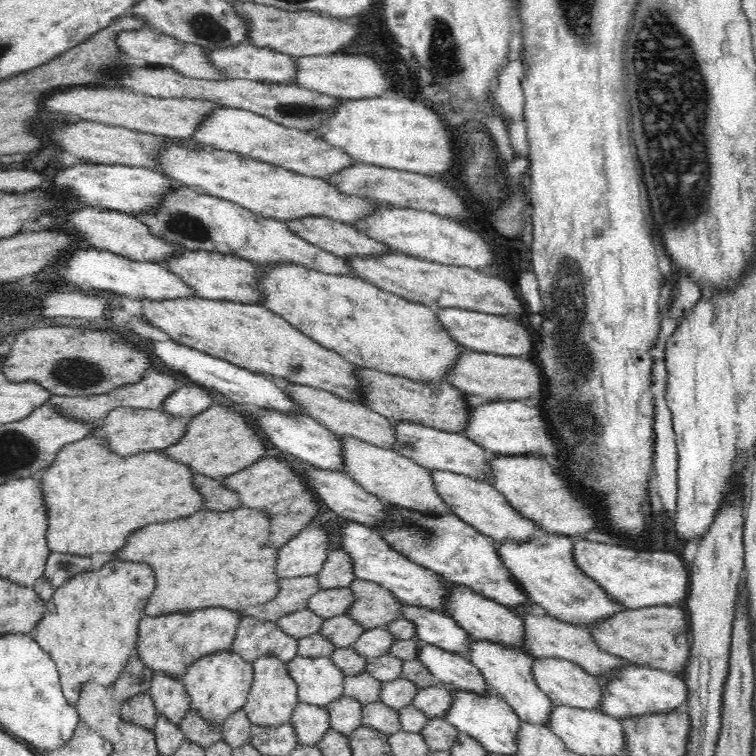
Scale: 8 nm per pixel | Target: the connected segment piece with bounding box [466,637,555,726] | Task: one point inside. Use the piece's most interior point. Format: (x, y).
(508, 671)

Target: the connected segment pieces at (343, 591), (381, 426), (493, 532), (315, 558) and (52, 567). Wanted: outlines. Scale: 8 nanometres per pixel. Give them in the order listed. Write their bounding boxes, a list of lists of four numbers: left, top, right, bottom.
[[306,587,354,619],[284,382,396,450],[430,470,539,544],[276,522,335,578],[43,552,92,590]]

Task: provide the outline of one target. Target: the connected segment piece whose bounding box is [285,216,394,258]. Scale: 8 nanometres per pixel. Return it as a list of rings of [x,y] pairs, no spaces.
[[[309,216],[285,223],[299,237],[339,257],[382,256],[394,251],[347,222]]]

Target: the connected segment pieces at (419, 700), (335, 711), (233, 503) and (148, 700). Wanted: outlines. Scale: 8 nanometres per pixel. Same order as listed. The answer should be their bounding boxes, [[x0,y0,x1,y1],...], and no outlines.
[[412,683,454,718],[326,695,363,736],[192,473,240,512],[122,692,158,731]]

